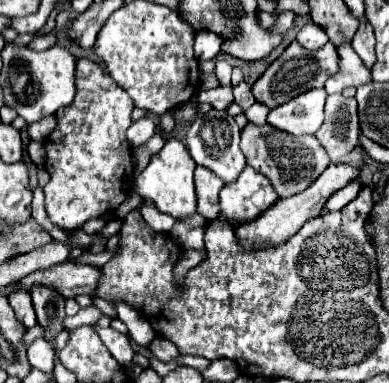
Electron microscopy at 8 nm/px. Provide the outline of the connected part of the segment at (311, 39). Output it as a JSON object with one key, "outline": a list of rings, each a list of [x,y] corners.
{"outline":[[[311,22],[299,30],[297,42],[307,50],[319,50],[329,42],[329,38],[325,36],[325,32],[321,32],[321,28],[317,28],[317,24]]]}

